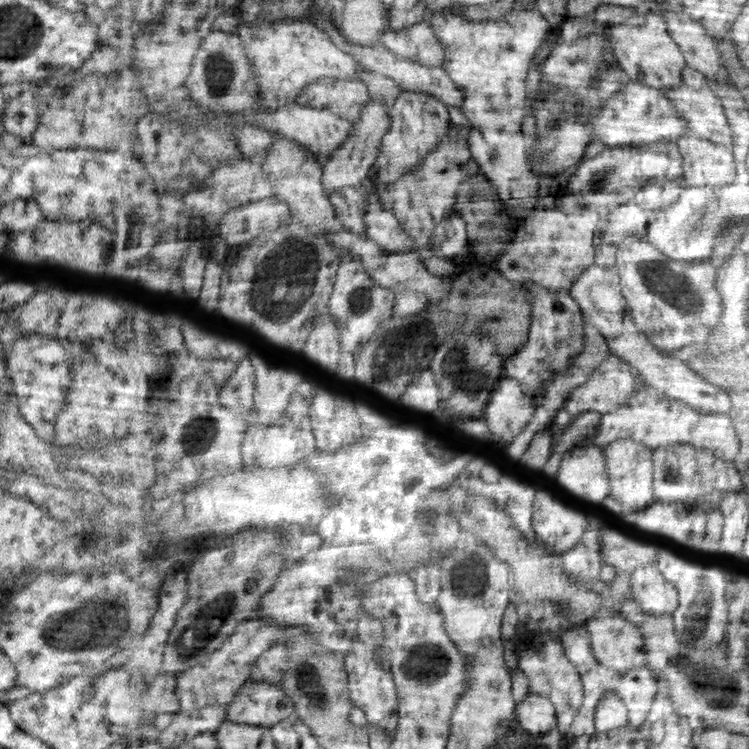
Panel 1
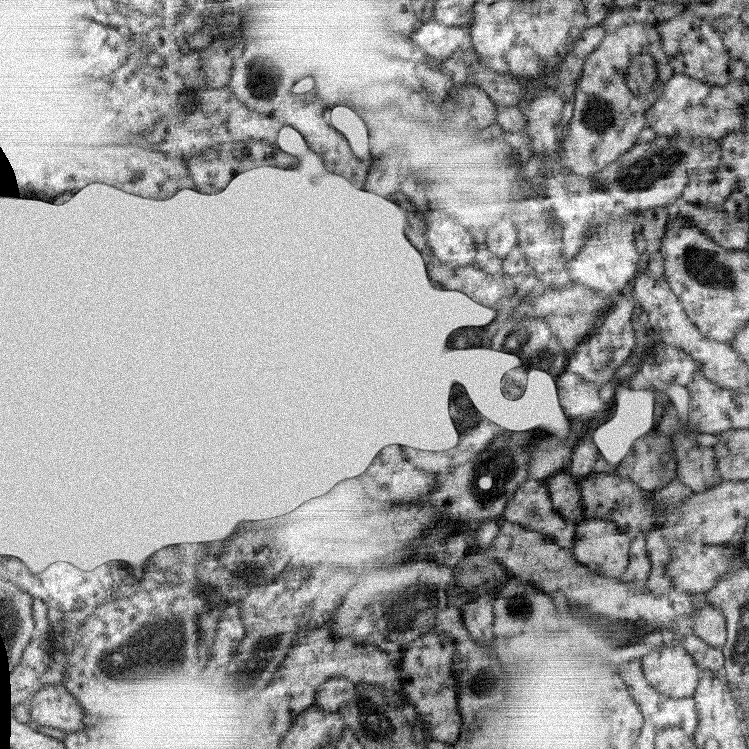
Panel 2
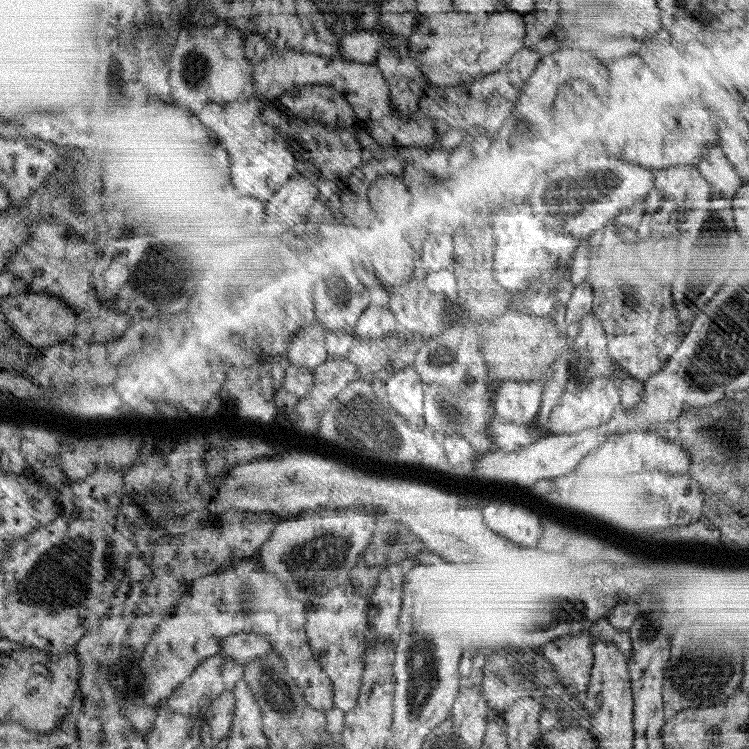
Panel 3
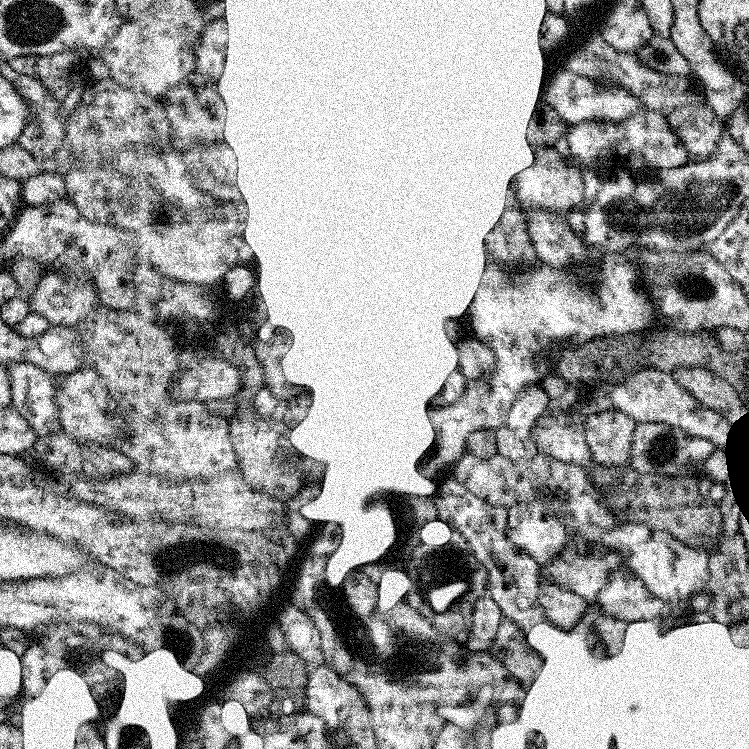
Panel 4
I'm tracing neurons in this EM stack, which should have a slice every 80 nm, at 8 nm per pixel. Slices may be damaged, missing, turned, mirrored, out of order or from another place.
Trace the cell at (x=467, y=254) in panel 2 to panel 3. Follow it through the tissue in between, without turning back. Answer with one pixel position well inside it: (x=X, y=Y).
(x=394, y=259)

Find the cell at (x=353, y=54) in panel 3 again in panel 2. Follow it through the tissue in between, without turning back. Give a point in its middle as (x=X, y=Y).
(x=440, y=42)

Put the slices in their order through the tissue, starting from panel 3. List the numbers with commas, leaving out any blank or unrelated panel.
3, 2, 1, 4

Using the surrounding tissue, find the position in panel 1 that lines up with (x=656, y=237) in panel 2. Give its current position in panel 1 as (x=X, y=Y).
(x=607, y=244)

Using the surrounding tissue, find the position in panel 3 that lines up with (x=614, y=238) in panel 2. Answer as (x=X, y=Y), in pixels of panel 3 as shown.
(x=547, y=262)

